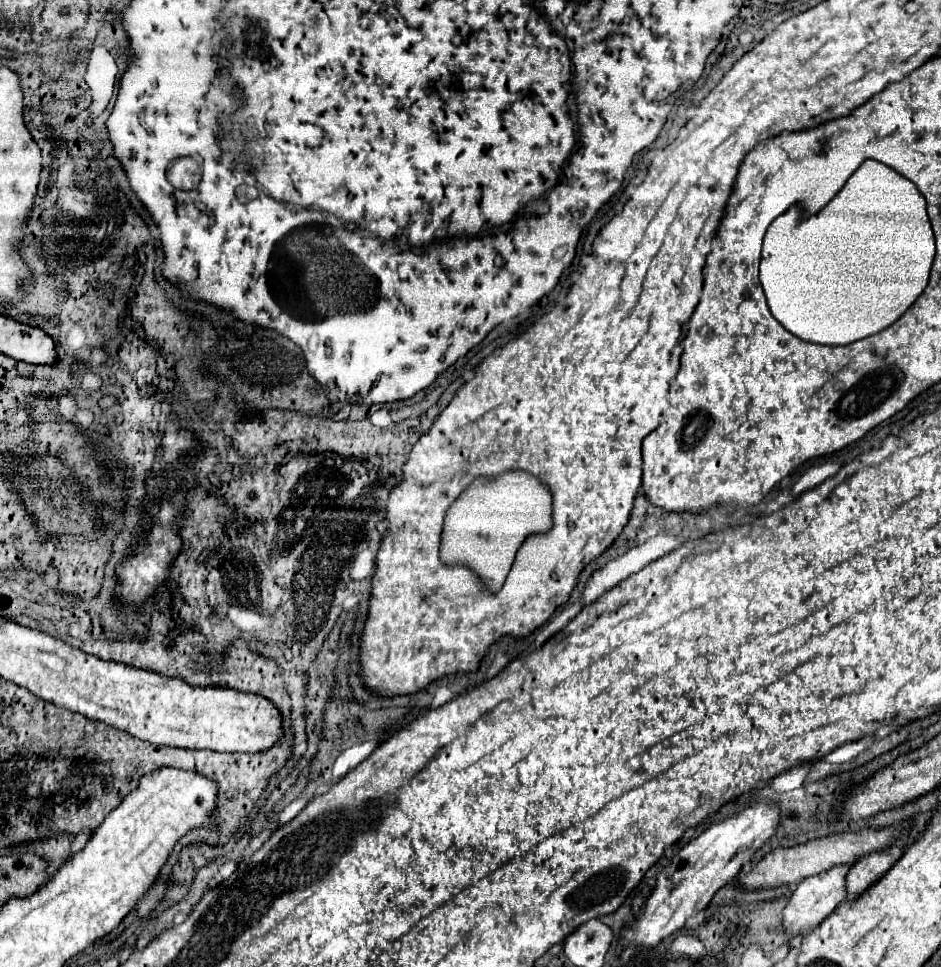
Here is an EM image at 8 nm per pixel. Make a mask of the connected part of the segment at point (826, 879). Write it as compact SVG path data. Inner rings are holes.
M851 864L835 866L831 870L823 870L811 878L805 878L797 884L787 908L783 910L783 930L789 936L805 936L809 930L813 930L817 924L821 924L847 896L845 888L845 876L849 872Z

